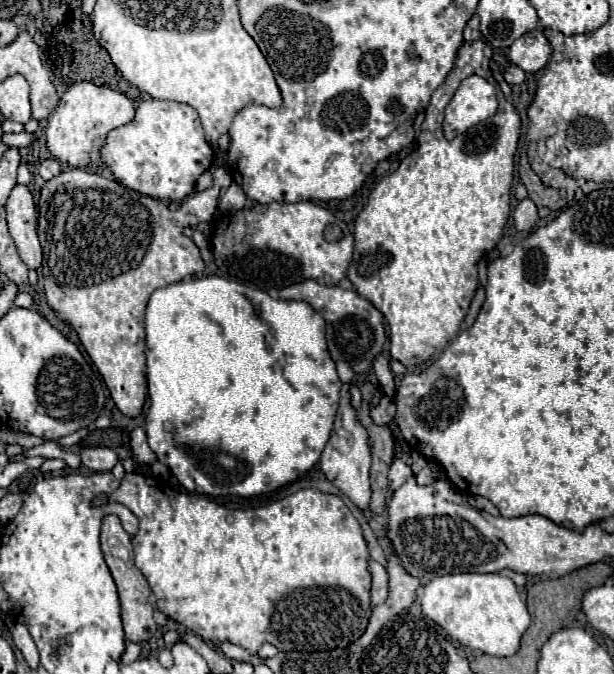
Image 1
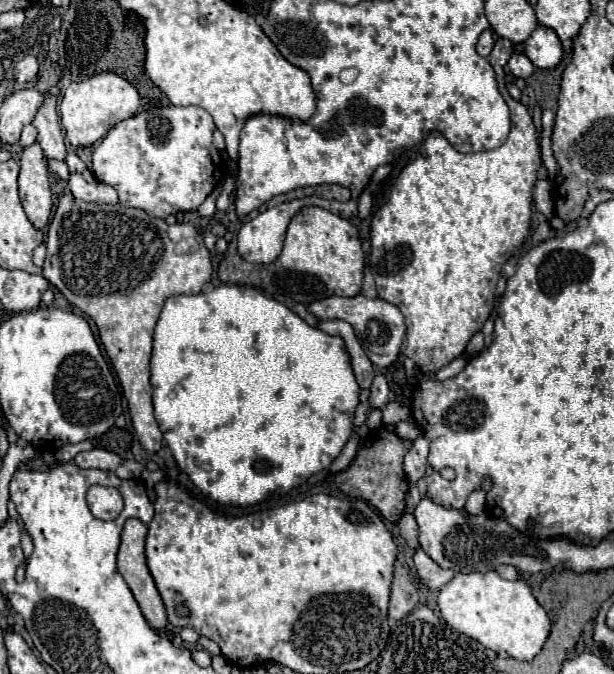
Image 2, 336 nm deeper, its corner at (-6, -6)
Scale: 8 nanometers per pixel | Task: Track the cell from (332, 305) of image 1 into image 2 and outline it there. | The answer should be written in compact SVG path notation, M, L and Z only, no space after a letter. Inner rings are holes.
M357 294L353 298L345 298L345 296L329 296L329 298L323 298L323 300L317 300L317 302L311 302L307 306L307 310L311 314L317 316L317 320L345 320L353 326L353 330L357 330L357 340L361 342L361 348L363 352L369 356L369 360L375 364L375 366L389 366L391 362L397 360L397 354L399 354L399 348L403 344L403 338L405 338L405 320L403 320L403 314L399 312L399 308L395 304L389 304L381 298L365 298L363 294Z

